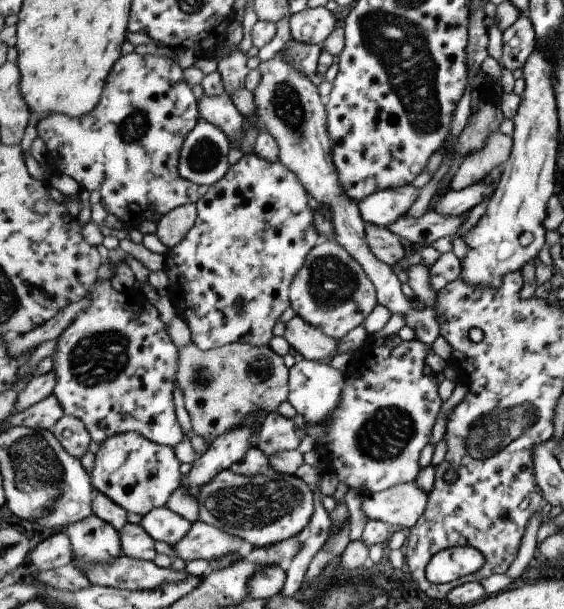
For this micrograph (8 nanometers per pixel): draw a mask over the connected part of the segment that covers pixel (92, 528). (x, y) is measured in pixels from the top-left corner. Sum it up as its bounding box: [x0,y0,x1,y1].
[66,514,123,565]

